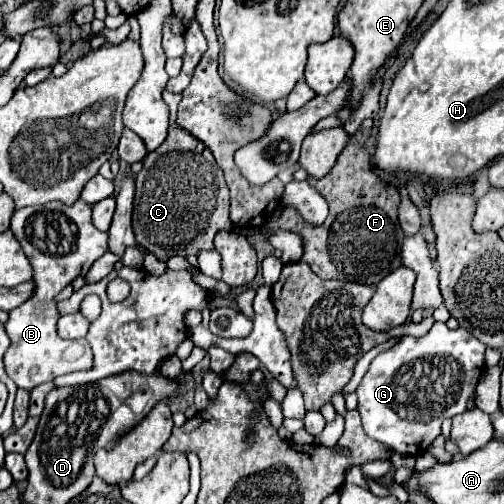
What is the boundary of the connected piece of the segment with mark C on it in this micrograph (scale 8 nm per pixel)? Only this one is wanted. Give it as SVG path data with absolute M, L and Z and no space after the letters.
M164 90L164 102L170 108L168 138L160 148L146 154L144 168L136 176L136 198L134 198L134 214L132 214L134 234L138 244L142 244L148 252L156 254L160 260L166 260L174 254L186 256L186 254L196 254L198 250L208 250L212 248L212 240L218 230L232 230L232 222L228 218L230 214L228 186L220 166L216 164L208 146L204 146L200 140L194 140L192 134L186 134L186 130L176 126L176 106L180 98L182 94L172 94Z

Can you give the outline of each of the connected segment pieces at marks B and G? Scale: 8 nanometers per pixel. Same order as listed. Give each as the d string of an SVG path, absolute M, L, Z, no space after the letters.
M82 200L74 202L74 206L48 202L46 206L20 208L12 216L10 230L32 264L34 294L22 306L10 310L8 322L4 324L10 338L10 348L4 354L4 368L18 388L32 390L62 374L88 370L92 366L92 350L84 338L64 340L58 336L56 322L60 312L56 308L56 296L76 276L88 274L92 262L108 250L108 234L94 228L92 208Z
M434 322L428 334L420 338L404 336L394 348L378 354L372 360L360 386L356 388L358 412L362 416L362 426L366 434L386 444L394 452L404 452L412 456L426 452L428 446L442 434L442 420L468 410L468 400L476 392L478 380L484 370L484 350L486 346L476 340L468 330L450 330L444 322Z

